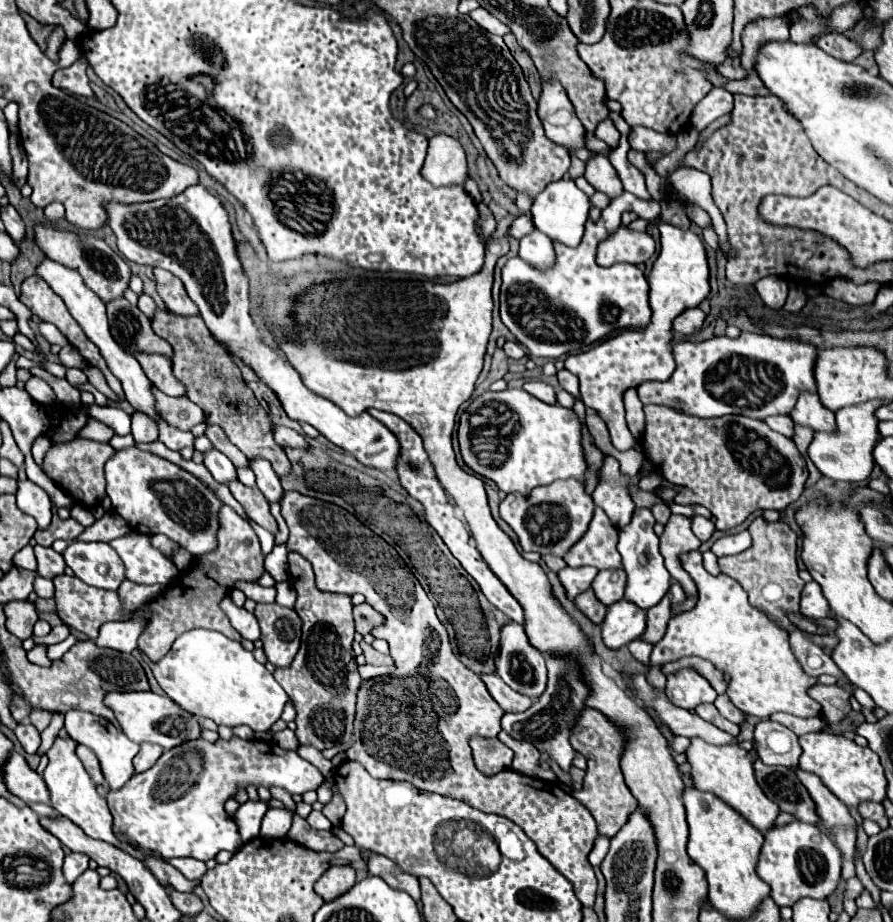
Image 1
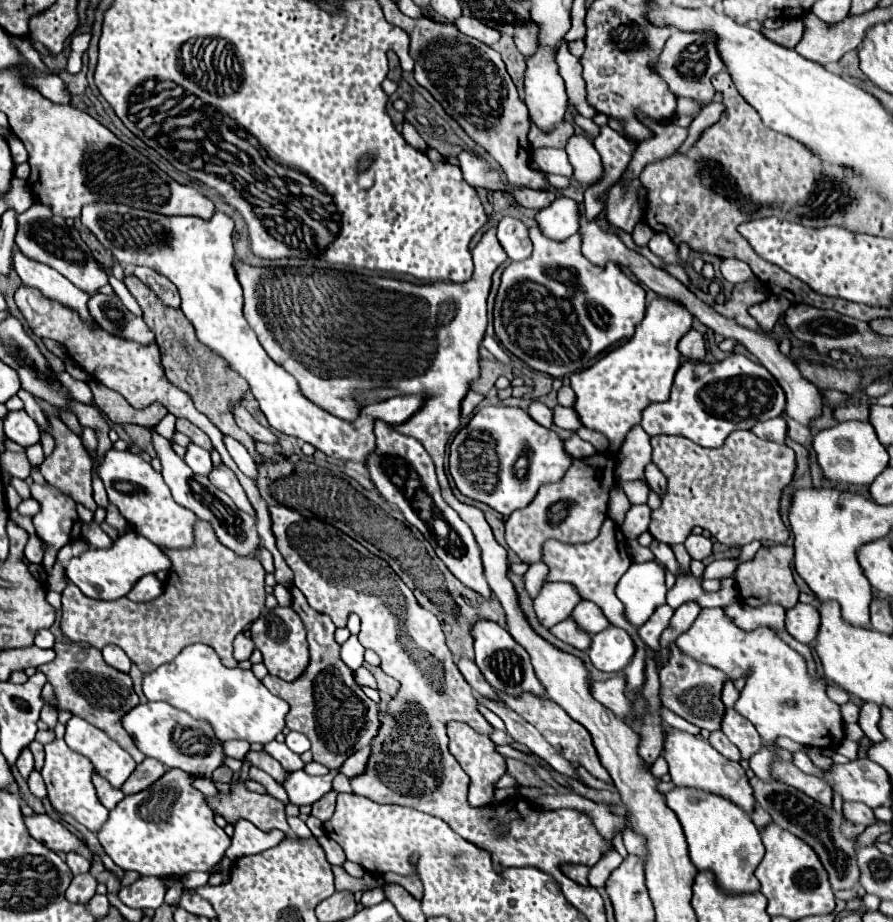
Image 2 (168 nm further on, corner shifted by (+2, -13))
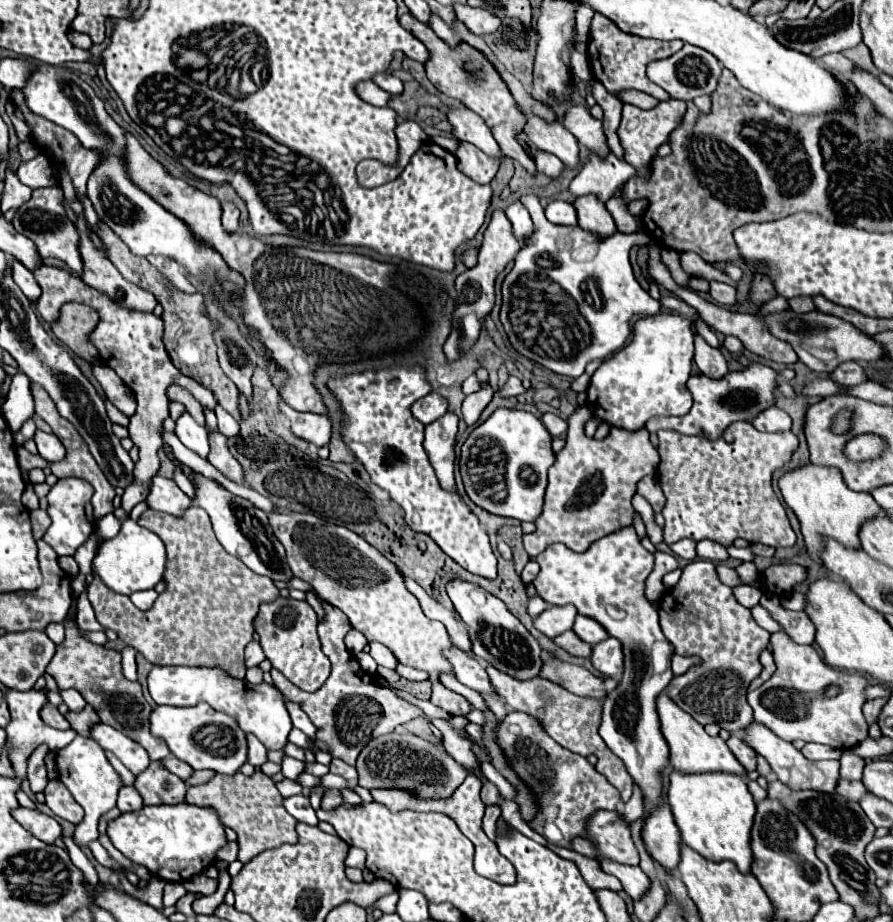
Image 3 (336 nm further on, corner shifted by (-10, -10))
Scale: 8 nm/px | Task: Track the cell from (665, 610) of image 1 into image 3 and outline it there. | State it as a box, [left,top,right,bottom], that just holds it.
[623,787,645,821]

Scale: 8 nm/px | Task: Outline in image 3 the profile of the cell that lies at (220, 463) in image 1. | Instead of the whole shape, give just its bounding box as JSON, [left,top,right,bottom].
[175,413,211,459]

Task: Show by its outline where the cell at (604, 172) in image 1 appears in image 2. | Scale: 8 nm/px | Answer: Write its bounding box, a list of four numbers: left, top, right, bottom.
[565,134,603,186]

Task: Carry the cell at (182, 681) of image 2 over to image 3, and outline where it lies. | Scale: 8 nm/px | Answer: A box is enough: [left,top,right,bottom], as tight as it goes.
[149,667,293,749]

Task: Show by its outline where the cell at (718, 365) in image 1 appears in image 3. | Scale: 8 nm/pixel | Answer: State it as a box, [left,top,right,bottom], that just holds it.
[647,361,777,439]

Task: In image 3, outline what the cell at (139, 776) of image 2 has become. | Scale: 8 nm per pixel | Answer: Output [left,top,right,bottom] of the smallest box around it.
[135,761,187,805]

